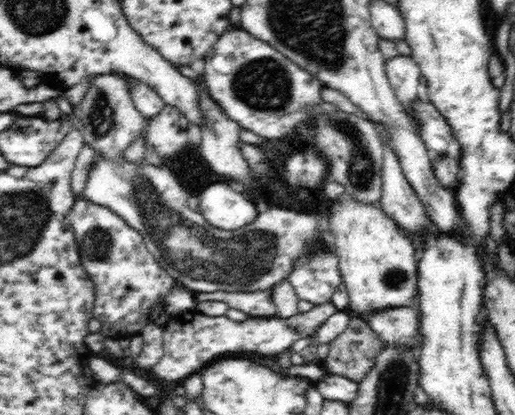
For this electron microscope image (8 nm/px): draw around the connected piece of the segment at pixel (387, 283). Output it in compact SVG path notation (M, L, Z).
M344 193L334 199L328 214L328 232L332 235L332 246L338 257L342 282L349 297L347 311L356 315L387 308L412 307L417 302L417 251L409 238L403 234L395 220L385 215L381 204L365 204Z

